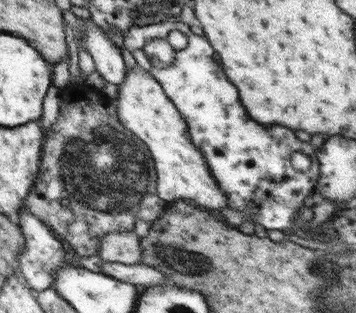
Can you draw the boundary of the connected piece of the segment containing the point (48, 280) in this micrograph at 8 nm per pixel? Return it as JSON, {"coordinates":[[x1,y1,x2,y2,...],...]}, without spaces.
{"coordinates":[[28,209,21,212,17,222,21,231,25,235,25,245,21,248,21,253,17,256,19,260,19,274,24,282,30,284,34,291,42,291,54,288,54,280,56,280,56,272,64,265,70,264,64,259,64,241,56,239,48,226,44,224,35,214]]}

